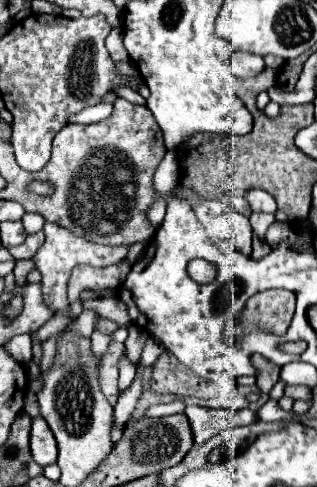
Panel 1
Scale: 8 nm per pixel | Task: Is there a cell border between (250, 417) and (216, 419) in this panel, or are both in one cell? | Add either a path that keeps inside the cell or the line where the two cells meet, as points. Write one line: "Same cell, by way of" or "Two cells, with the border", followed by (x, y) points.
Same cell, by way of (216, 417)

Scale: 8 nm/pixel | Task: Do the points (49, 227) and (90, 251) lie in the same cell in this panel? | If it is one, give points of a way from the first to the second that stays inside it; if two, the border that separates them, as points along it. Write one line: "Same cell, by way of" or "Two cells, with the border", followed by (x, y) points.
Same cell, by way of (68, 239)

